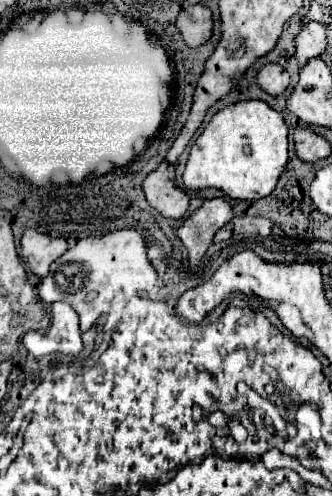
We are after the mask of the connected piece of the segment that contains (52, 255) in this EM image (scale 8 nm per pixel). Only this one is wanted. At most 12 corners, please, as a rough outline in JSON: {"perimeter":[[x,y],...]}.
{"perimeter":[[26,229],[22,259],[36,277],[68,249],[64,237]]}

